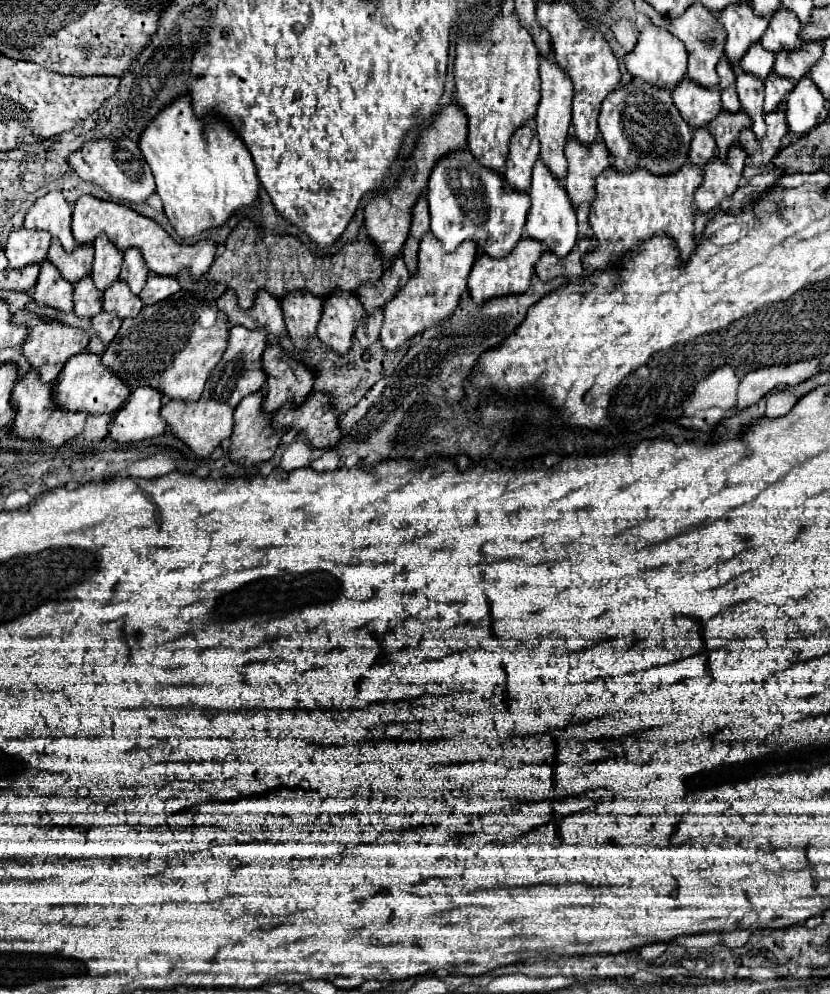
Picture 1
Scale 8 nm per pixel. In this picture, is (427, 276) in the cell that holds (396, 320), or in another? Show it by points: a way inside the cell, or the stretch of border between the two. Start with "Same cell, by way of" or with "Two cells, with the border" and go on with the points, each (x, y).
Same cell, by way of (399, 301)

